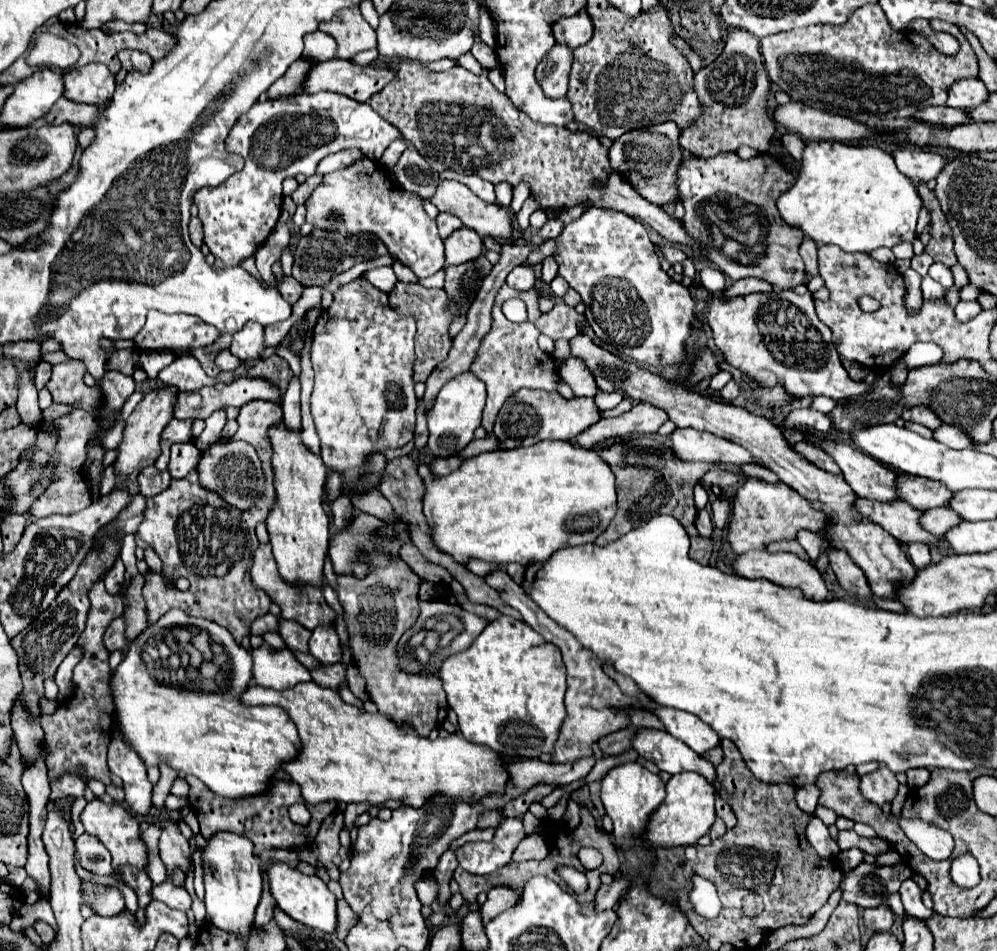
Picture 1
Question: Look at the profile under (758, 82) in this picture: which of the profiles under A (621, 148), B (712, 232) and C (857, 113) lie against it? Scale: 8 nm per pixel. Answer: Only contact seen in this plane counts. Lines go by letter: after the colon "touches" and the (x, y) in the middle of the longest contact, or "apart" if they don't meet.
A: touches (679, 144)
B: touches (711, 156)
C: touches (764, 65)

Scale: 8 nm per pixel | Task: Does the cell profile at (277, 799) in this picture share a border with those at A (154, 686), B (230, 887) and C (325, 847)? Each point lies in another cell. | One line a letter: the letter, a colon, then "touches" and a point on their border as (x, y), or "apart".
A: touches (223, 796)
B: touches (236, 834)
C: touches (320, 826)

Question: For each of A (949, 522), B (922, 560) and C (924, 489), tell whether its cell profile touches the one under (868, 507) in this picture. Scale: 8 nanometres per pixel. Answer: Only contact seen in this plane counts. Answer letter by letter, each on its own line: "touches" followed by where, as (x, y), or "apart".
A: touches (926, 529)
B: touches (917, 542)
C: touches (911, 505)

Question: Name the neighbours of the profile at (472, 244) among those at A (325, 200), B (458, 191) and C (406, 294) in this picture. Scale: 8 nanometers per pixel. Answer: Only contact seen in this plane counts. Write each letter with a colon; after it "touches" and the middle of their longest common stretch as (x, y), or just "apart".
A: touches (443, 252)
B: touches (473, 230)
C: apart

